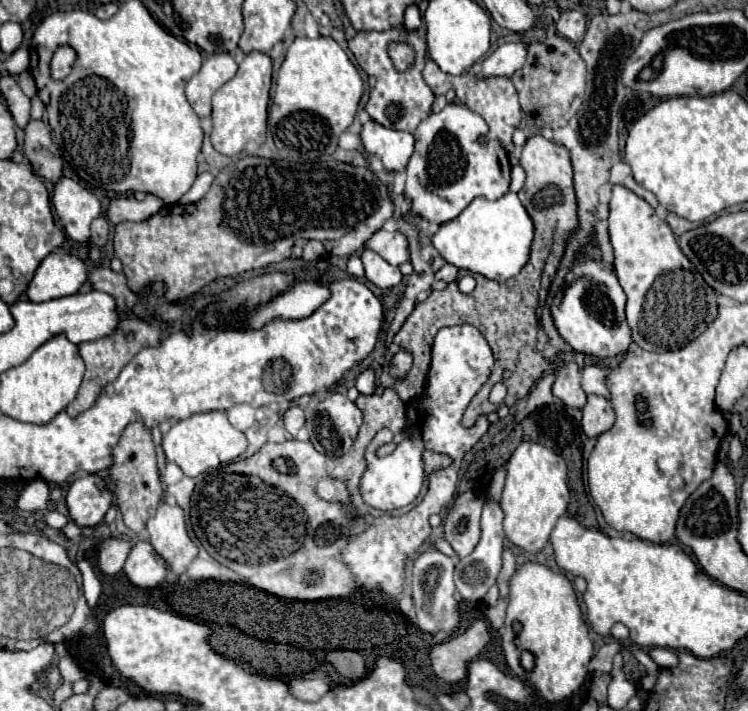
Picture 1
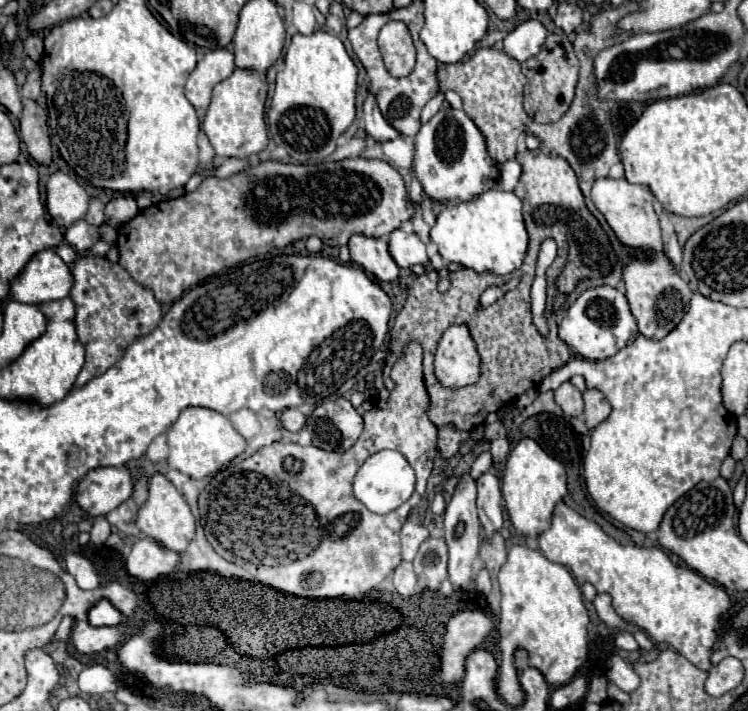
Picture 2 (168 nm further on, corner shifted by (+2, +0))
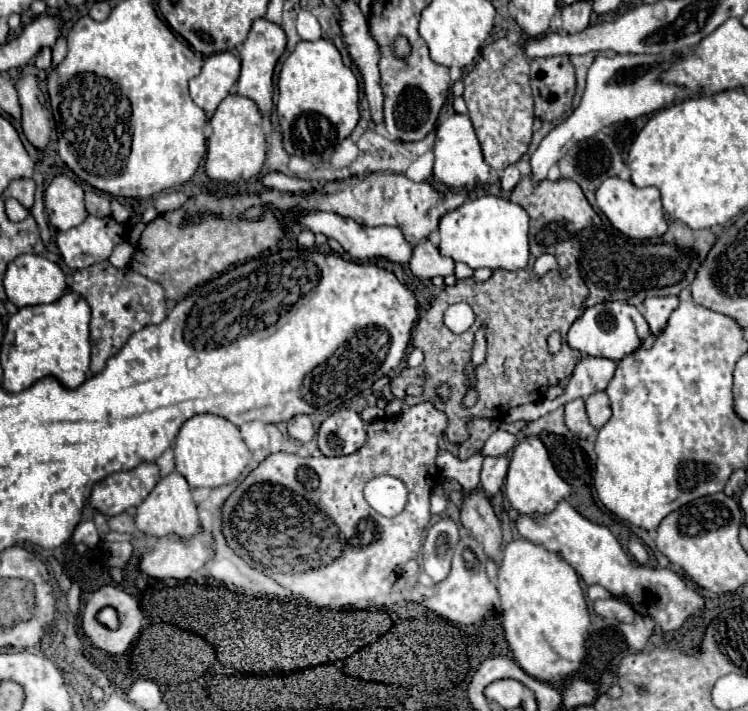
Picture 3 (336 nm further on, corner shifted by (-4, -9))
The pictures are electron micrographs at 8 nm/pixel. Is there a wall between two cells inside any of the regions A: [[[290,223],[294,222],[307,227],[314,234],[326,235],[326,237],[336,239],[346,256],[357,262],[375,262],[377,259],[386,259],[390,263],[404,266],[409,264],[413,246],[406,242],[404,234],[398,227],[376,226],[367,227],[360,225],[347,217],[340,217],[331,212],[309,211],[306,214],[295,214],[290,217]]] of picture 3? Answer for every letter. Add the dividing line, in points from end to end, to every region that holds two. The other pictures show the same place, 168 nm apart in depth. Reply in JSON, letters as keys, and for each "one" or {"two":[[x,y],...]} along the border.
{"A":"one"}

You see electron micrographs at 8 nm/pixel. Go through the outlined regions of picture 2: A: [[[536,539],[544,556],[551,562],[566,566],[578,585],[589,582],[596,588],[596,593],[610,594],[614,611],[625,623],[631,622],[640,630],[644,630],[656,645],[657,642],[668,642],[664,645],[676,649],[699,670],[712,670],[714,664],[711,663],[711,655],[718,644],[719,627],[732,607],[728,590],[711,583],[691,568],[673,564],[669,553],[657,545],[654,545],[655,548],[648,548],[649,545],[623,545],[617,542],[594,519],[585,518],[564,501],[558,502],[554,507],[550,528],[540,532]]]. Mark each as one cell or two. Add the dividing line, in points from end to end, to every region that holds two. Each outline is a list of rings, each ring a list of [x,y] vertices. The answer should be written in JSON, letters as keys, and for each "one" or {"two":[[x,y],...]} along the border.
{"A":"one"}

